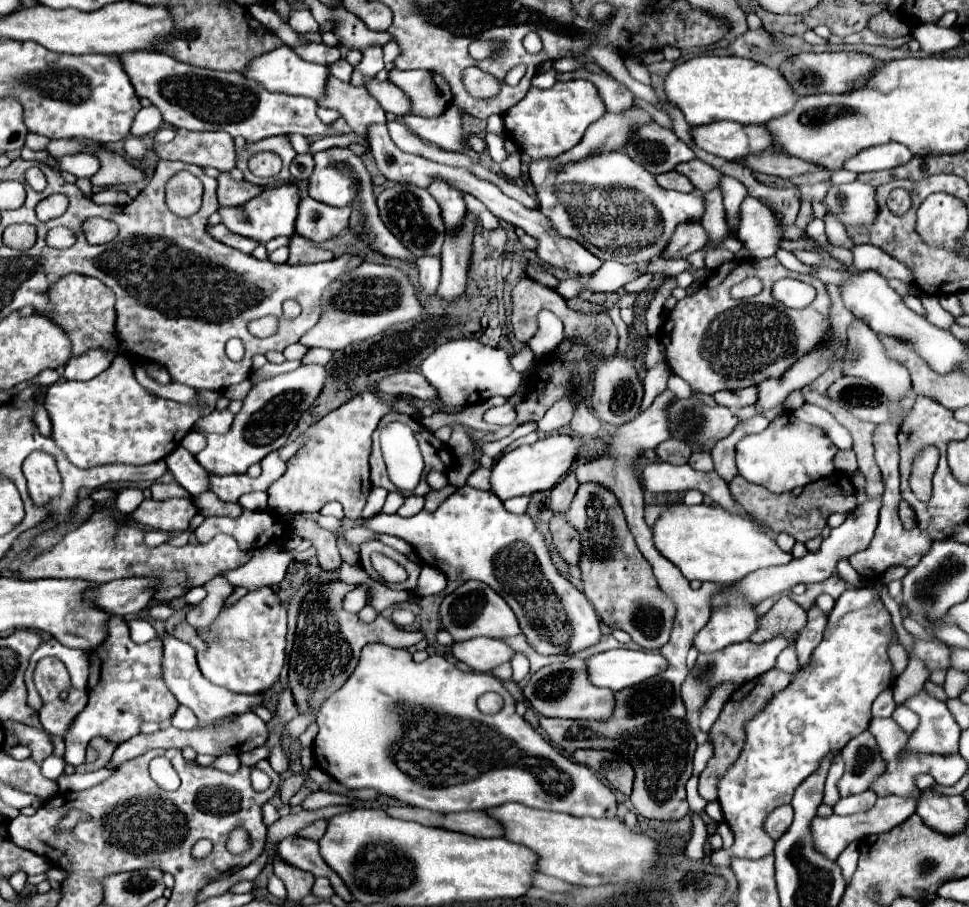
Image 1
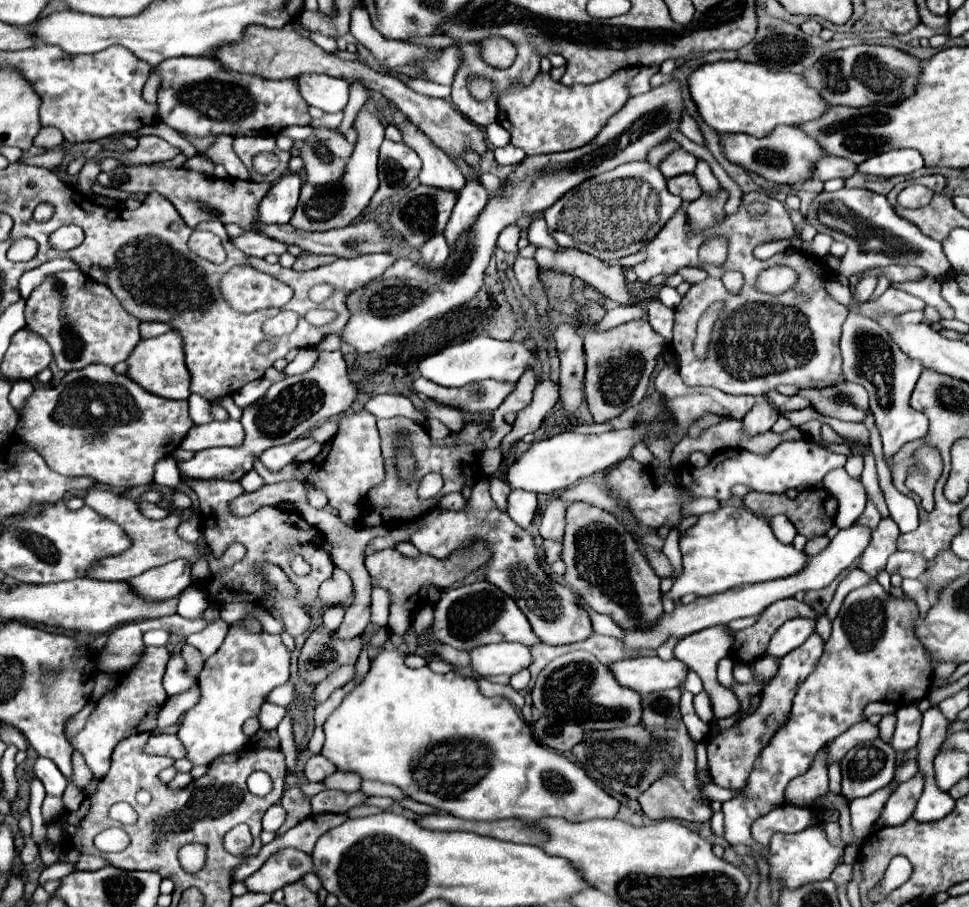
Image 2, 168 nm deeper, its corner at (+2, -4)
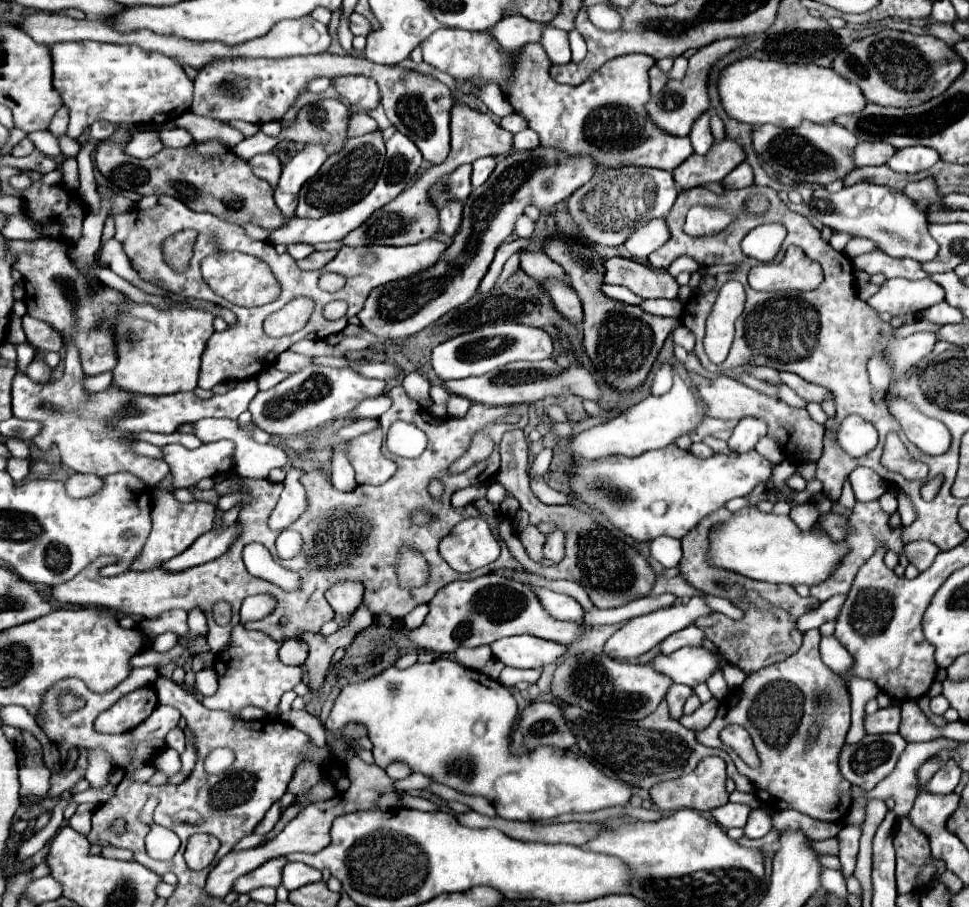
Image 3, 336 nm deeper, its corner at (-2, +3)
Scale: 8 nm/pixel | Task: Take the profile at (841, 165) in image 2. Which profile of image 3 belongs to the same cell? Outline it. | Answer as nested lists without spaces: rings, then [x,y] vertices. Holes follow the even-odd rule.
[[[873,141],[873,143],[859,143],[855,147],[855,165],[865,167],[865,165],[885,165],[893,155],[895,147],[883,141]]]

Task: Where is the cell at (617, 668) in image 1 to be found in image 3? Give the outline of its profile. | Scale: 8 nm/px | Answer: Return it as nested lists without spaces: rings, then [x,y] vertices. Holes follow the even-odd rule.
[[[683,647],[671,655],[657,655],[651,667],[667,673],[673,683],[697,687],[721,669],[721,655],[705,647]]]

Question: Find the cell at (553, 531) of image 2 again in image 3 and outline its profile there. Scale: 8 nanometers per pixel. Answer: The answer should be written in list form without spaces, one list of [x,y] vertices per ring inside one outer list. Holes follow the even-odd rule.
[[[555,529],[545,543],[545,559],[559,563],[563,559],[563,545],[565,545],[565,537],[561,533],[561,529]]]

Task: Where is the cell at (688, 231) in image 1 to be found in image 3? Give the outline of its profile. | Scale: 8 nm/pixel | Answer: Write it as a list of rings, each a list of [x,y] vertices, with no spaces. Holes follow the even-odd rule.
[[[741,163],[737,165],[723,181],[721,185],[725,189],[743,189],[743,187],[749,187],[753,183],[753,169],[749,163]]]

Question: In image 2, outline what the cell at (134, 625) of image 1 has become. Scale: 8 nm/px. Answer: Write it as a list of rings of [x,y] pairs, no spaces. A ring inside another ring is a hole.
[[[151,630],[143,636],[145,646],[165,646],[169,640],[169,634],[165,630]]]

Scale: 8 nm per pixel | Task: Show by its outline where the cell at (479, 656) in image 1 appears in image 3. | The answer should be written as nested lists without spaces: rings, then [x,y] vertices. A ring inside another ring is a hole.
[[[517,635],[495,641],[491,645],[493,655],[509,667],[519,669],[541,669],[543,665],[555,663],[567,653],[567,645],[557,641],[539,639],[533,635]]]

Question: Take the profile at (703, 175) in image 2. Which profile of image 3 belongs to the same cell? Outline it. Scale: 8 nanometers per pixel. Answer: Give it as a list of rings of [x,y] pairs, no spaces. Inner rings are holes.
[[[705,111],[701,117],[697,117],[695,125],[691,127],[691,131],[687,135],[691,139],[695,153],[699,153],[699,155],[707,153],[707,149],[711,149],[711,145],[715,141],[713,135],[711,135],[711,129],[709,129],[709,117],[711,117],[709,111]]]

